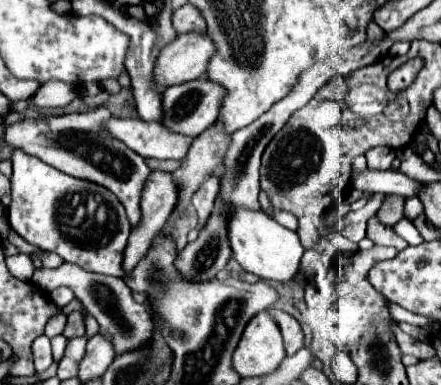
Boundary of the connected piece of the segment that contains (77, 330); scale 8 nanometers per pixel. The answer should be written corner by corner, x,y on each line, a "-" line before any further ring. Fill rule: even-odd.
73,311
67,319
67,327
65,327
65,333
63,333
67,339
71,337
83,337
85,335
85,323
83,323
83,315
81,311

